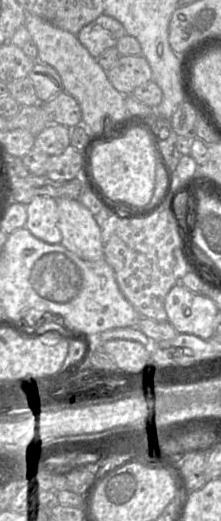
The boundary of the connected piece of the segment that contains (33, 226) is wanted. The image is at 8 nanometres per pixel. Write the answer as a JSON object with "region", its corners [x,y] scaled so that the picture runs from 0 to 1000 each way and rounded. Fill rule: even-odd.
{"region":[[[163,376],[118,395],[113,436],[172,459],[217,468],[271,468],[276,443],[262,438],[262,403],[249,380]]]}

